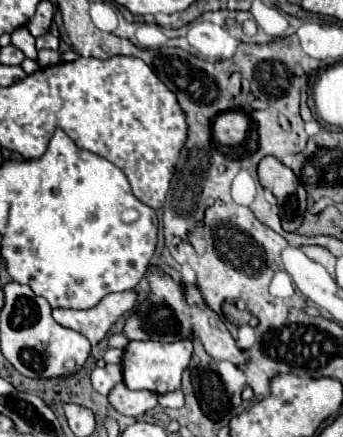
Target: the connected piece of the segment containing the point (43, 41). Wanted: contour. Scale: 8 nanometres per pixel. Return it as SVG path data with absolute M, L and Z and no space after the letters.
M45 32L43 36L37 38L37 50L41 48L49 48L49 50L57 50L59 48L59 38L53 36L51 32Z

